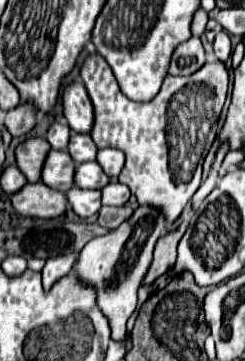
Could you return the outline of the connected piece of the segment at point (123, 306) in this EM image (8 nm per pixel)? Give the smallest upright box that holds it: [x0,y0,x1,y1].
[74,206,166,342]

